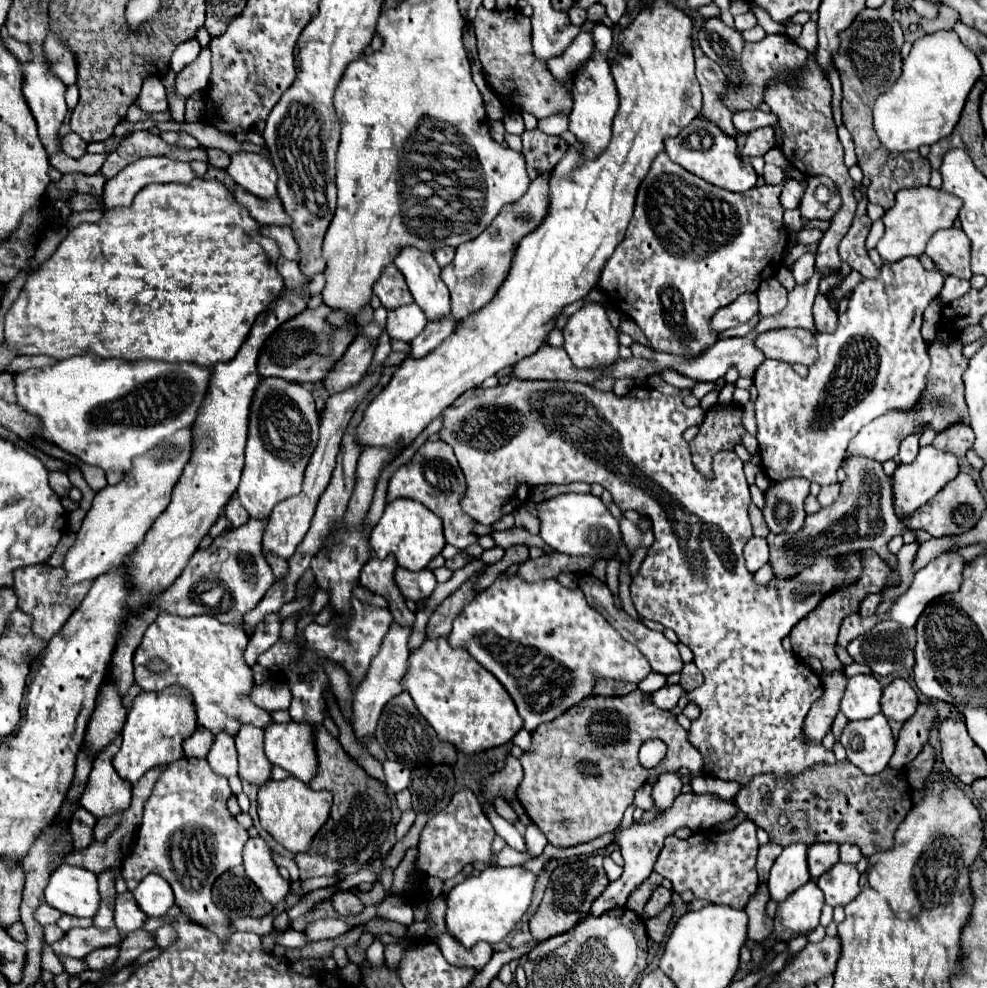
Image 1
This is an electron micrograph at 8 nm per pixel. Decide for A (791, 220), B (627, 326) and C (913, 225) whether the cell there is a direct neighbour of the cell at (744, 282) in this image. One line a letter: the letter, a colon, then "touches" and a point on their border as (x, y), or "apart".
A: touches (783, 222)
B: touches (639, 328)
C: apart

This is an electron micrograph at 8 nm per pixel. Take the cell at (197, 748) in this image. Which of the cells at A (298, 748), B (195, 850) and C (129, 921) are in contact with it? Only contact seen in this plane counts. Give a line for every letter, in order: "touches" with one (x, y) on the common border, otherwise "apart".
A: apart
B: touches (194, 756)
C: apart

